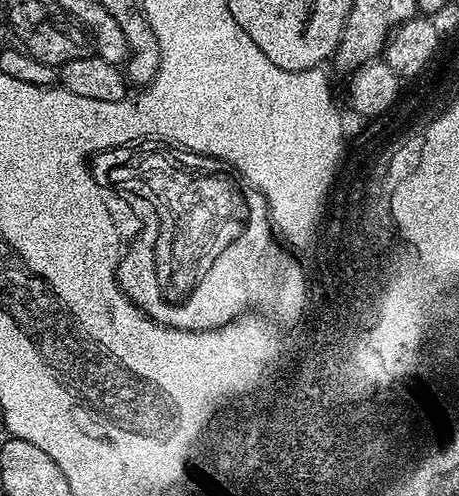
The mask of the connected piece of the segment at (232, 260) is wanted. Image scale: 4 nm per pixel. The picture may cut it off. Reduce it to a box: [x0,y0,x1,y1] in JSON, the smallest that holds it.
[152,196,306,333]

